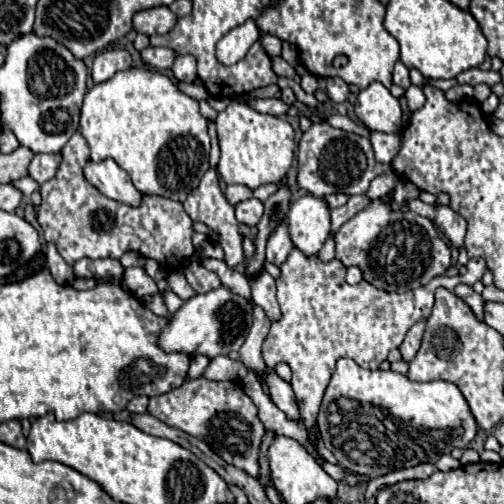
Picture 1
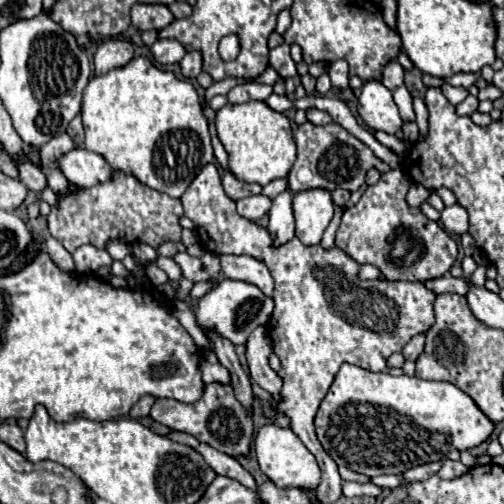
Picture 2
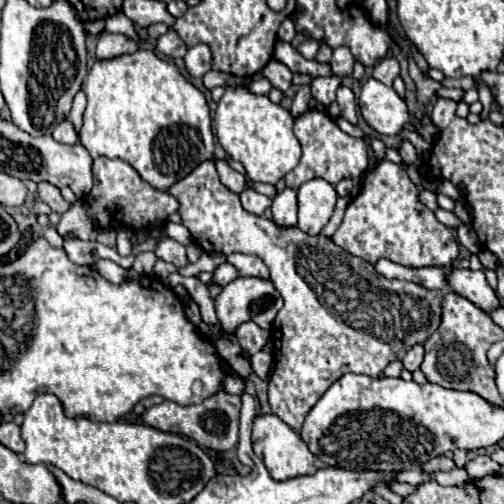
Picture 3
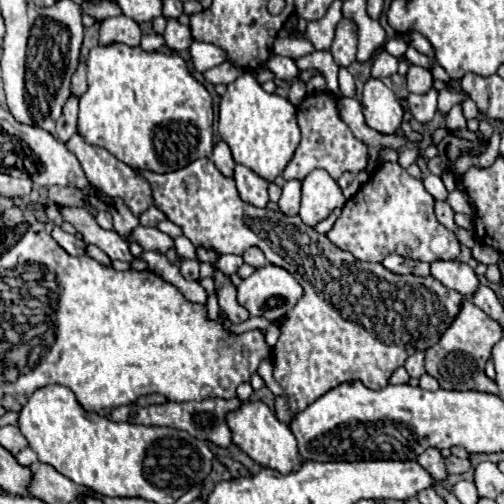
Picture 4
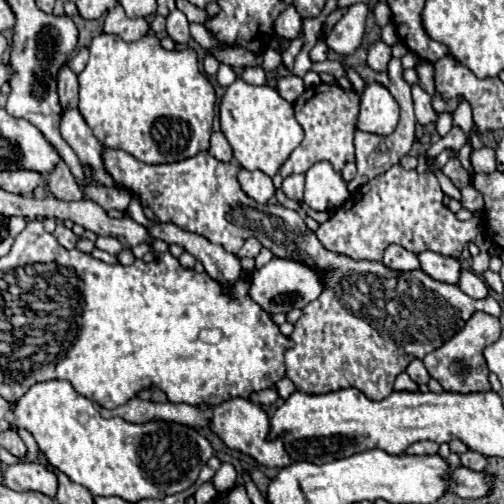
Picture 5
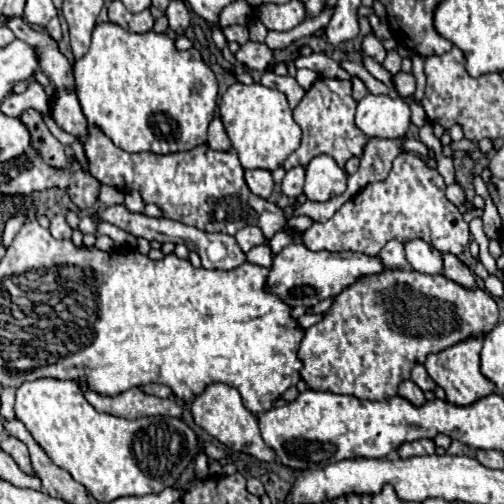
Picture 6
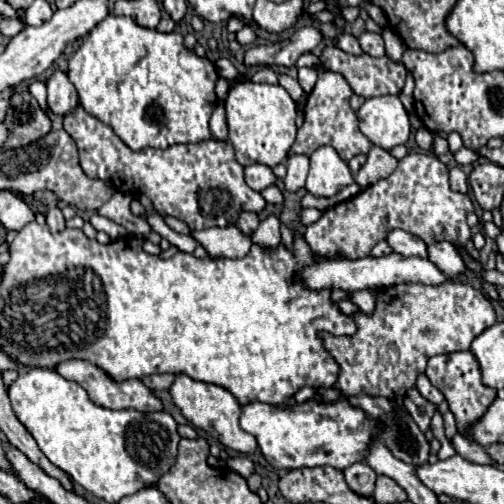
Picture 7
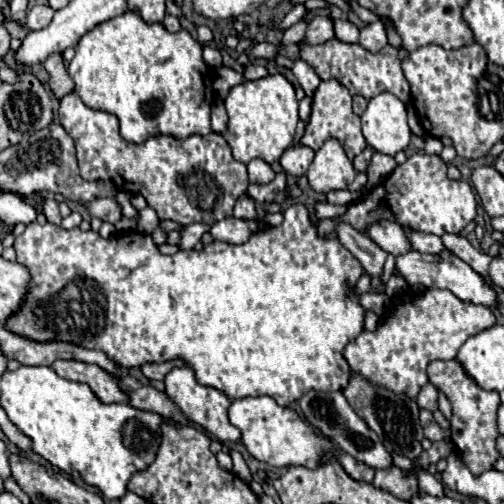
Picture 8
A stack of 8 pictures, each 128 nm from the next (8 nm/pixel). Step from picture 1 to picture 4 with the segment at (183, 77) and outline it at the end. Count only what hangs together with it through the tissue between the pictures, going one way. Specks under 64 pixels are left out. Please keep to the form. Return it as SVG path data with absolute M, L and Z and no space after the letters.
M192 42L190 54L192 54L194 68L198 72L204 72L204 70L214 68L214 66L228 60L228 56L226 56L226 52L222 48L216 48L214 44L204 44L204 42Z

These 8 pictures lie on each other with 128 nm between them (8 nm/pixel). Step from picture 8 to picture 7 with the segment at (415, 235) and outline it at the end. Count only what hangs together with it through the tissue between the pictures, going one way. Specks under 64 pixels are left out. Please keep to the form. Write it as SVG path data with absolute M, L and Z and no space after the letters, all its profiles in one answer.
M448 240L436 242L428 246L428 258L442 270L448 272L448 276L462 276L466 270L464 260L460 258L460 254L456 252L454 244Z

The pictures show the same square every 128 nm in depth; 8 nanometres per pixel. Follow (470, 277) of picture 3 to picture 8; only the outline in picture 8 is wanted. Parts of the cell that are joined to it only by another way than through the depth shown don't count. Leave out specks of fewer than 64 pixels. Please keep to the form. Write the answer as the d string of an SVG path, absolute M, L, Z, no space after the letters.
M378 220L374 224L368 224L366 226L366 234L368 238L378 244L384 252L390 252L390 254L404 254L410 250L410 244L404 236L404 230L400 224L396 222L390 222L390 220Z

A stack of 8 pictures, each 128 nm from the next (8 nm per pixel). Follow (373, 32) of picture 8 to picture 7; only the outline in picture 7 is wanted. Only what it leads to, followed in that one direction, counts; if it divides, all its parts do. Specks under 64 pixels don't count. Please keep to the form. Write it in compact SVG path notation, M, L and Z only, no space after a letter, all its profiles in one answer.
M366 30L358 40L360 40L360 46L362 46L362 50L366 54L370 54L374 58L384 56L384 40L382 40L380 34L374 34L374 32L368 32Z

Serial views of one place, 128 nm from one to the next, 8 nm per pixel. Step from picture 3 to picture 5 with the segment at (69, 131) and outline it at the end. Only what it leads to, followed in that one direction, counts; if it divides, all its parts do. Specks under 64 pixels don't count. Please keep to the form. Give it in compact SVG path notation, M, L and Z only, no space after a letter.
M68 62L58 70L58 96L64 110L78 106L78 74L70 70Z

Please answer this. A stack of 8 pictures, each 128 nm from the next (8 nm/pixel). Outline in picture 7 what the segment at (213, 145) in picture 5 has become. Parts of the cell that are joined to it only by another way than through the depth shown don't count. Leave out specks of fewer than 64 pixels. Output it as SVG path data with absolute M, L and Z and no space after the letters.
M222 102L214 108L214 114L210 118L210 130L212 130L212 138L216 138L216 140L226 140L226 136L228 136L226 112L224 112L224 104Z

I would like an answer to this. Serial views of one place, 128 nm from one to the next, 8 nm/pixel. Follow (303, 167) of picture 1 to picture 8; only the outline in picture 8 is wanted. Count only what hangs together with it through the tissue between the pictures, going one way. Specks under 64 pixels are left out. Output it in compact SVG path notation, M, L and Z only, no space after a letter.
M336 80L320 82L318 90L314 92L312 116L310 116L310 122L306 124L306 132L304 132L302 140L300 140L300 144L310 146L312 150L318 150L328 138L340 140L346 154L348 154L348 158L358 156L366 148L366 140L364 140L364 136L360 132L360 116L356 116L352 112L352 96L342 84L336 84Z

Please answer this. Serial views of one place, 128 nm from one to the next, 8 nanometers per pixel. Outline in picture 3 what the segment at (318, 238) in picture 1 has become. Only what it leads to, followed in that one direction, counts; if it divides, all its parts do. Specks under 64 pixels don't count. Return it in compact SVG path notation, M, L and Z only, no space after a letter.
M312 178L306 184L302 184L298 190L298 228L308 232L310 236L320 234L322 226L330 220L330 216L334 212L336 200L338 200L338 194L336 194L334 186L322 178Z

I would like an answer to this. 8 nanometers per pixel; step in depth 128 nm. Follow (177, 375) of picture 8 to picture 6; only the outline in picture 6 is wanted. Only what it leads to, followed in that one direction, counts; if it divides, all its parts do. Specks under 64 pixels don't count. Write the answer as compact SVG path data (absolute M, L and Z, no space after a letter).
M226 384L206 386L206 390L202 394L194 396L194 400L190 404L190 412L192 412L194 422L200 428L204 428L212 438L222 442L224 446L238 450L238 452L244 452L244 454L250 454L250 456L264 460L264 462L272 462L276 458L274 452L264 444L260 430L258 430L258 424L256 424L256 416L244 408L242 398L236 388L226 386Z

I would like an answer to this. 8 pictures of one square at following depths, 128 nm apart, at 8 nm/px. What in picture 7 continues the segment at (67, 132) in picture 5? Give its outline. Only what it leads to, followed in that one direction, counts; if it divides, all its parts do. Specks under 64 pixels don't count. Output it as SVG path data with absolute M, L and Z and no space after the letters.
M54 70L48 80L48 108L50 112L64 116L78 106L78 94L74 84L62 70Z

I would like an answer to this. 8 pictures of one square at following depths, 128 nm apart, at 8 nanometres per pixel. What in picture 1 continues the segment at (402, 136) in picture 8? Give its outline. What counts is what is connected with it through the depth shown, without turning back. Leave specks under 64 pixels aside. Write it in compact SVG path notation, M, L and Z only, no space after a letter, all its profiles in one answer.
M372 82L358 94L356 116L376 132L400 132L400 104L380 82Z

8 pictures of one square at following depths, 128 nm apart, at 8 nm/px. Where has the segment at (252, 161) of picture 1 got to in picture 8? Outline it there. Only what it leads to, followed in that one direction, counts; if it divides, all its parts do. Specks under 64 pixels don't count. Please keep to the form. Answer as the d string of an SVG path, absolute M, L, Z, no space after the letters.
M282 74L266 76L260 80L246 80L234 86L224 104L230 116L224 138L228 140L238 162L248 164L252 158L262 158L272 164L290 146L298 124L298 100L294 86Z

